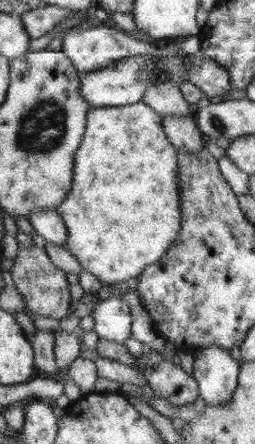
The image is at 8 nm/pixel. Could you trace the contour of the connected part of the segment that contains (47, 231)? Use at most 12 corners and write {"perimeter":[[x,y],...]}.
{"perimeter":[[34,210],[28,220],[45,241],[64,247],[67,227],[54,210]]}

